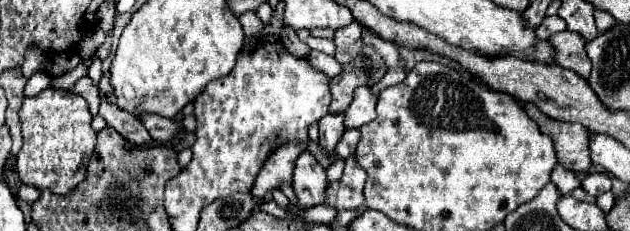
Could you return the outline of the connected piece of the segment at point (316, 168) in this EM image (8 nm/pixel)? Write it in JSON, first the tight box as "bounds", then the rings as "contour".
{"bounds":[293,151,327,209],"contour":[[[303,151],[295,161],[293,173],[293,189],[297,195],[297,205],[301,209],[321,205],[325,199],[325,187],[327,187],[325,169],[309,151]]]}

